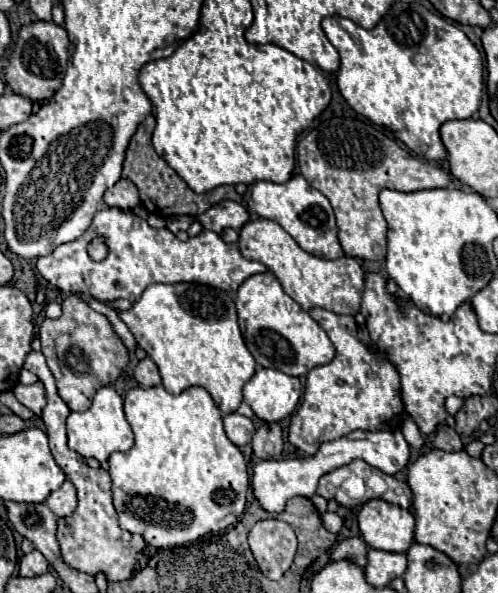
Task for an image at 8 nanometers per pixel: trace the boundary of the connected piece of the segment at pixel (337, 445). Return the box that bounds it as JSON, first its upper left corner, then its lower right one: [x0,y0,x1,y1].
[252,430,410,514]

